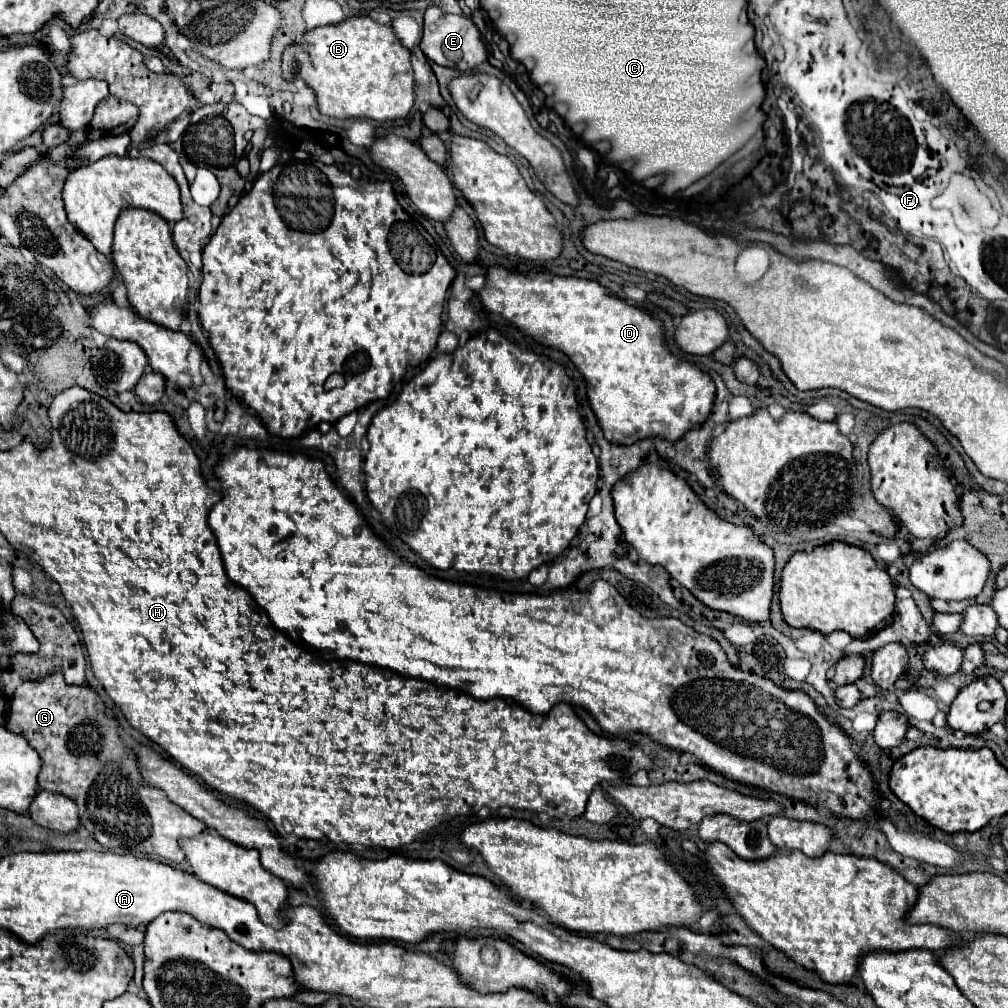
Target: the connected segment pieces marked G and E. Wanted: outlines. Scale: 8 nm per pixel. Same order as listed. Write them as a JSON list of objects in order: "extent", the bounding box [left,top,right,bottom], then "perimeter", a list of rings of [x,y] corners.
[{"extent":[6,673,206,863],"perimeter":[[[60,673],[48,675],[40,683],[24,683],[22,687],[18,687],[10,701],[6,729],[26,737],[26,741],[38,751],[42,759],[38,785],[46,791],[64,793],[66,797],[70,797],[78,805],[80,823],[108,851],[128,855],[152,855],[170,863],[182,863],[184,853],[178,847],[178,839],[194,837],[202,829],[206,829],[204,823],[182,811],[178,805],[170,803],[164,791],[144,783],[134,757],[118,737],[118,723],[114,715],[108,715],[104,699],[100,699],[92,687],[66,685]]]},{"extent":[420,5,488,71],"perimeter":[[[432,5],[424,13],[424,37],[420,43],[426,57],[438,65],[452,67],[458,71],[470,71],[488,59],[488,51],[480,39],[478,27],[466,15],[450,15],[440,7]]]}]

